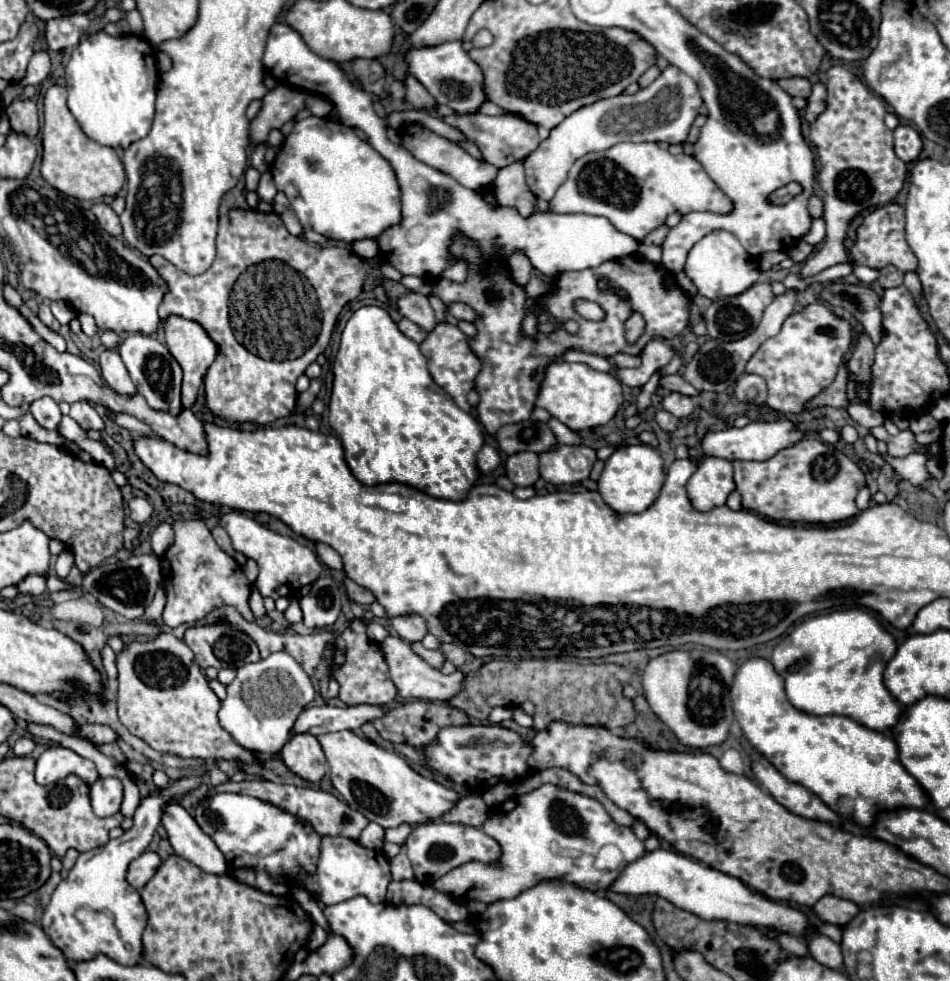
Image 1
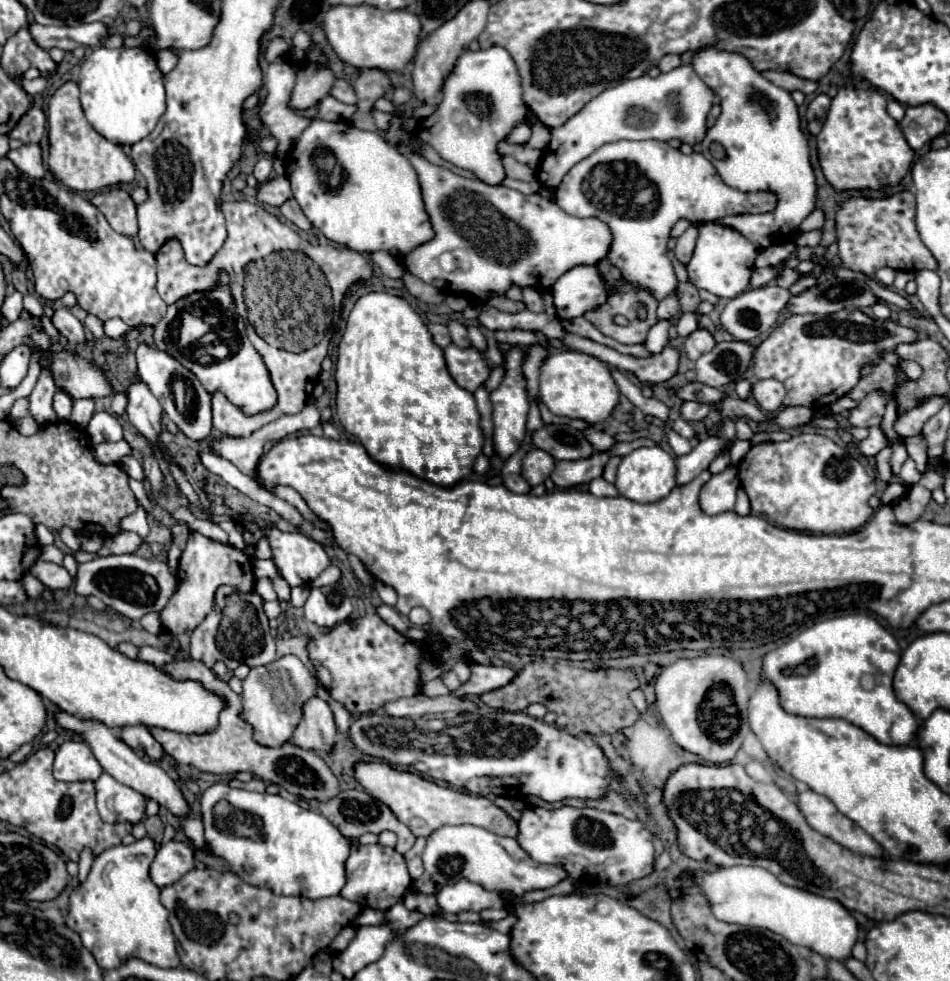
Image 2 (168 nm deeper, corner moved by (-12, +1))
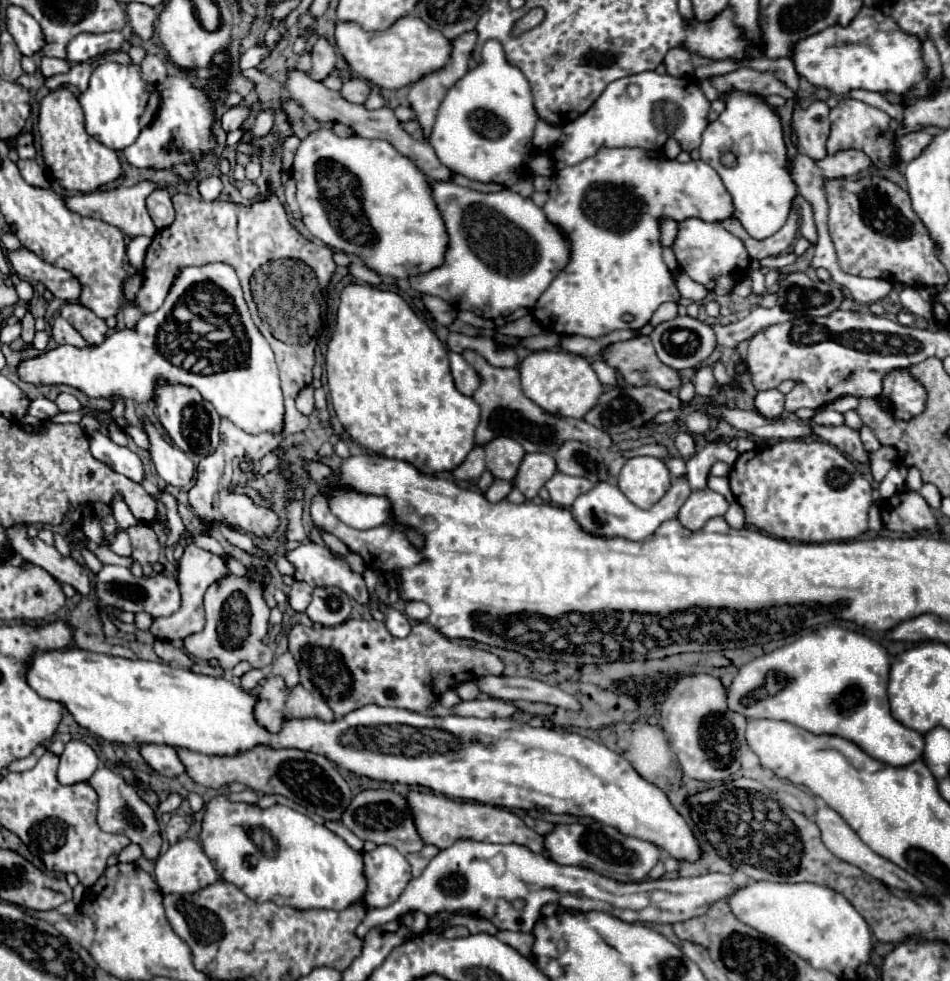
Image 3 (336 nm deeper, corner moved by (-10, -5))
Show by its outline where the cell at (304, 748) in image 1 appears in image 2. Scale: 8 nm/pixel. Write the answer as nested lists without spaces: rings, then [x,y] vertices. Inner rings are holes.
[[[320,697],[308,699],[304,703],[302,721],[296,727],[290,743],[302,749],[312,749],[316,753],[332,753],[336,739],[338,739],[338,729],[334,725],[330,705]]]

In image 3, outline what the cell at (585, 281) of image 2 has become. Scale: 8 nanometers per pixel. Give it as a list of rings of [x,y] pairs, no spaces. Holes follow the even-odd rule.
[[[602,147],[598,155],[574,165],[560,169],[552,177],[548,191],[548,201],[542,207],[548,221],[556,225],[570,241],[570,263],[556,275],[550,287],[542,293],[538,303],[532,307],[532,317],[540,323],[544,331],[558,335],[582,335],[582,337],[602,337],[616,329],[640,329],[666,301],[678,301],[680,293],[676,289],[674,277],[662,259],[658,217],[666,215],[670,219],[682,221],[688,217],[698,217],[704,221],[722,221],[732,217],[734,205],[730,193],[726,191],[720,175],[704,161],[678,163],[664,159],[660,153],[652,157],[646,149],[608,149]],[[622,315],[632,315],[632,321],[624,321]]]

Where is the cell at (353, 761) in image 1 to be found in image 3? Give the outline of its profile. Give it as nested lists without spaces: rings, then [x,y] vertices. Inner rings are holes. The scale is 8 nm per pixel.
[[[408,791],[406,799],[410,809],[414,811],[414,823],[424,843],[436,845],[438,849],[448,849],[452,843],[460,839],[474,839],[474,841],[488,841],[488,843],[518,843],[530,847],[534,853],[546,853],[544,837],[524,825],[524,821],[504,807],[492,807],[482,803],[468,803],[468,801],[454,801],[450,797],[438,797],[434,793],[420,793]]]

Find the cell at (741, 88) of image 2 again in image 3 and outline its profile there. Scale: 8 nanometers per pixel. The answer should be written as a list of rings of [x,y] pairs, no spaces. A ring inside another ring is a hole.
[[[732,91],[726,95],[726,109],[716,121],[708,123],[706,131],[702,133],[700,159],[718,171],[728,193],[732,195],[736,209],[734,217],[740,219],[744,229],[754,239],[766,239],[774,235],[778,227],[782,227],[792,207],[796,185],[792,183],[788,173],[780,117],[760,97],[742,95],[740,91]],[[724,151],[730,151],[738,157],[736,167],[722,167],[720,155]]]

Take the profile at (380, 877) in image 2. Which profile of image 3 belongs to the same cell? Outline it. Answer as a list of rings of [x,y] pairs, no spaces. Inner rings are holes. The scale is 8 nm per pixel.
[[[378,845],[374,851],[364,853],[364,869],[368,879],[364,907],[368,909],[394,903],[412,879],[408,861],[390,845]]]

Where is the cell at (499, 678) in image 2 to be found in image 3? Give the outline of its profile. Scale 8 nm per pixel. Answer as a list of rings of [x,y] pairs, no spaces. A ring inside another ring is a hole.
[[[506,675],[482,677],[478,679],[478,687],[482,693],[496,699],[532,701],[532,703],[546,703],[562,709],[580,711],[580,703],[572,695],[530,677],[506,677]]]

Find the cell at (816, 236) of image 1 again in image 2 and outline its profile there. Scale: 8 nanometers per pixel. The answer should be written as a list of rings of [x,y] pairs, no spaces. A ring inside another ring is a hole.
[[[816,229],[816,231],[808,231],[808,233],[800,233],[800,237],[796,239],[796,245],[798,247],[816,247],[818,243],[820,243],[820,239],[822,239],[822,231],[820,229]]]

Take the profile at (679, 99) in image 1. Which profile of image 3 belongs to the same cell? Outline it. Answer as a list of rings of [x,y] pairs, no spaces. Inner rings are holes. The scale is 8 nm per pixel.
[[[646,71],[616,79],[586,113],[562,129],[562,137],[552,153],[554,165],[556,169],[562,169],[562,165],[576,165],[594,157],[600,147],[660,149],[670,137],[690,153],[700,147],[702,131],[708,125],[708,109],[710,101],[692,77],[672,77],[668,73],[658,75],[656,71]]]

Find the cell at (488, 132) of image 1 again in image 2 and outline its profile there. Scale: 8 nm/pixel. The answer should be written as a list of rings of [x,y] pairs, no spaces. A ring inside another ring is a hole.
[[[518,123],[518,125],[508,133],[506,143],[510,143],[510,145],[524,145],[524,143],[528,143],[530,135],[532,135],[530,125],[528,125],[528,123]]]

